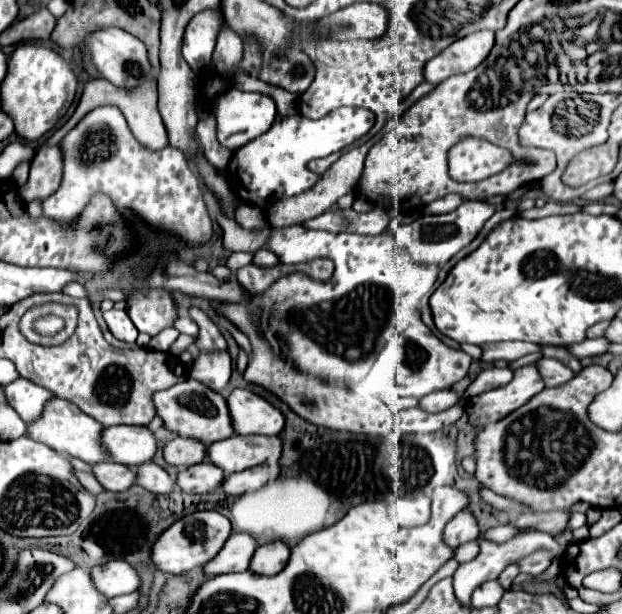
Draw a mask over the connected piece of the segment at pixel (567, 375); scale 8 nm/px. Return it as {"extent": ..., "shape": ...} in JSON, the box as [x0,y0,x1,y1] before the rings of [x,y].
{"extent":[535,357,575,387],"shape":[[[543,357],[535,365],[537,365],[537,369],[539,369],[539,373],[541,373],[543,381],[545,381],[545,387],[557,387],[557,385],[569,381],[575,375],[567,365],[563,365],[557,359]]]}

